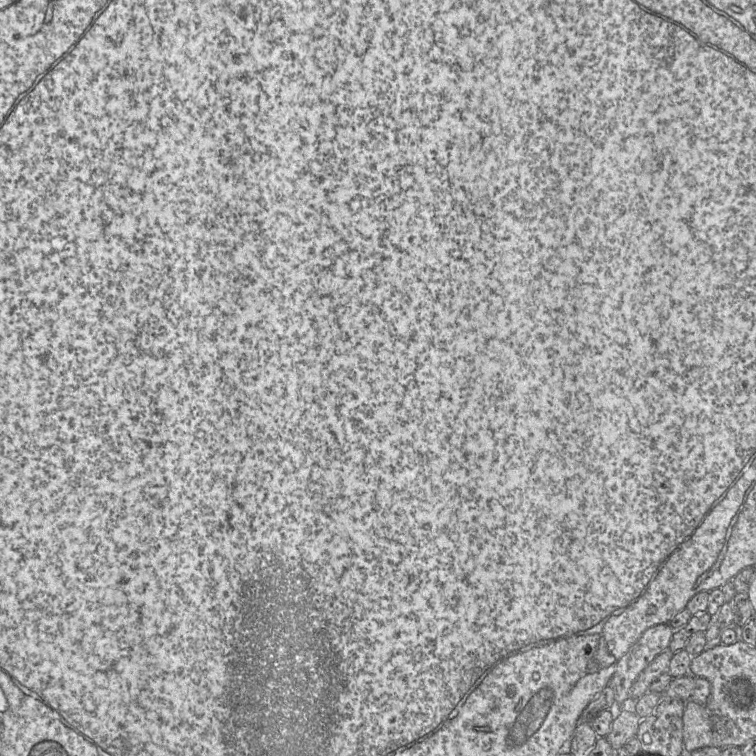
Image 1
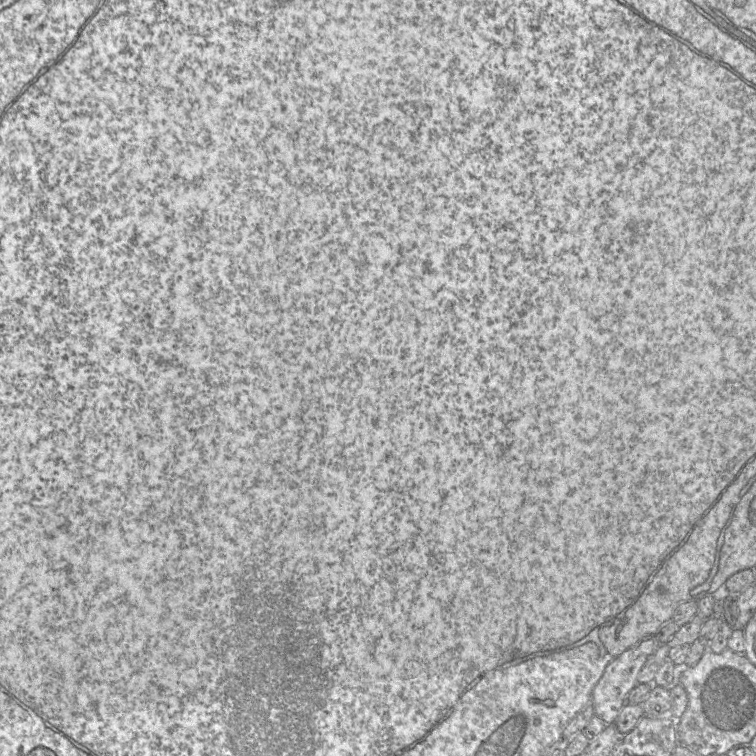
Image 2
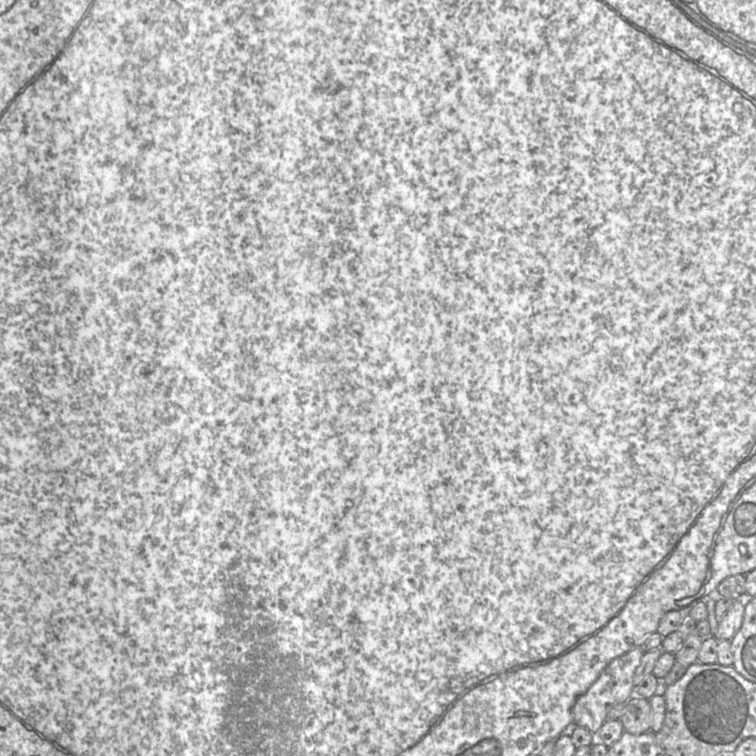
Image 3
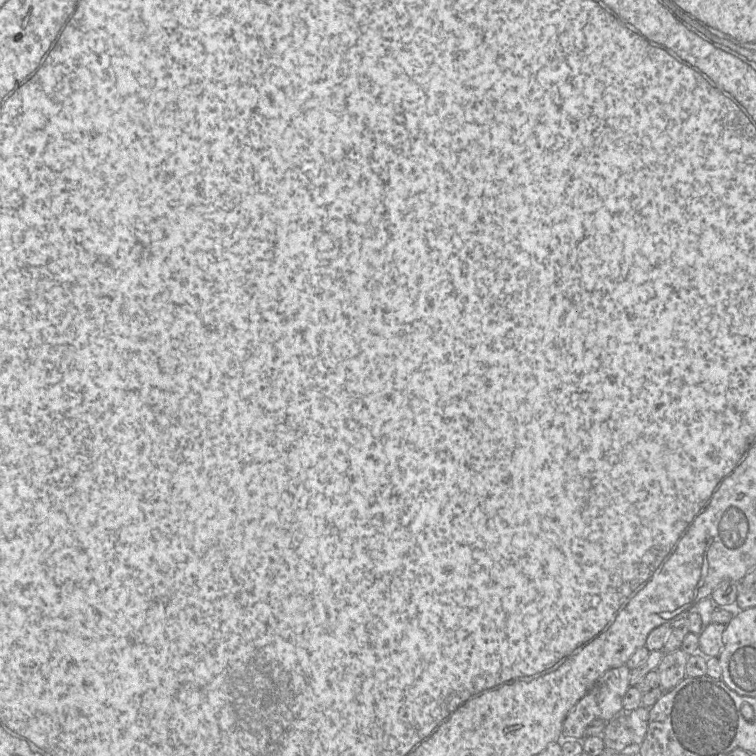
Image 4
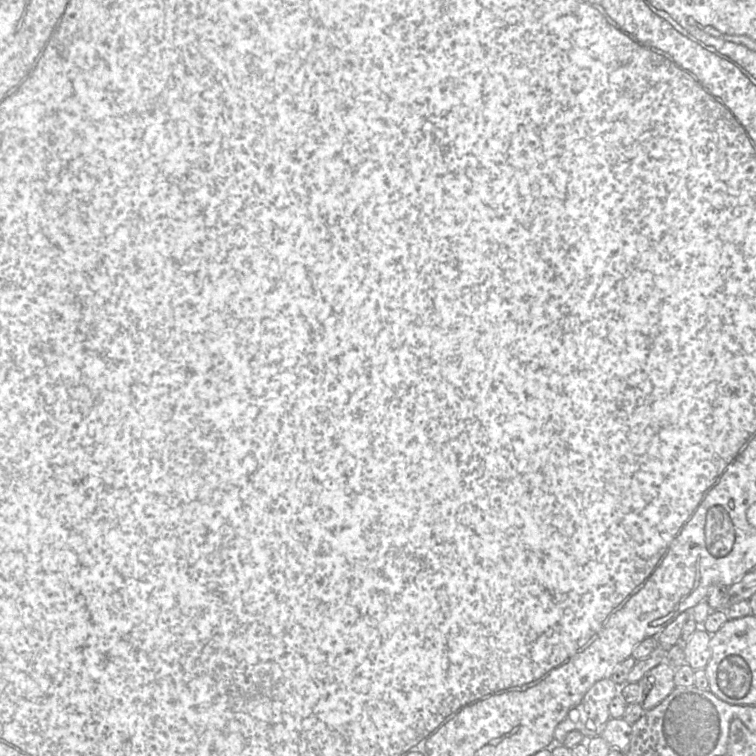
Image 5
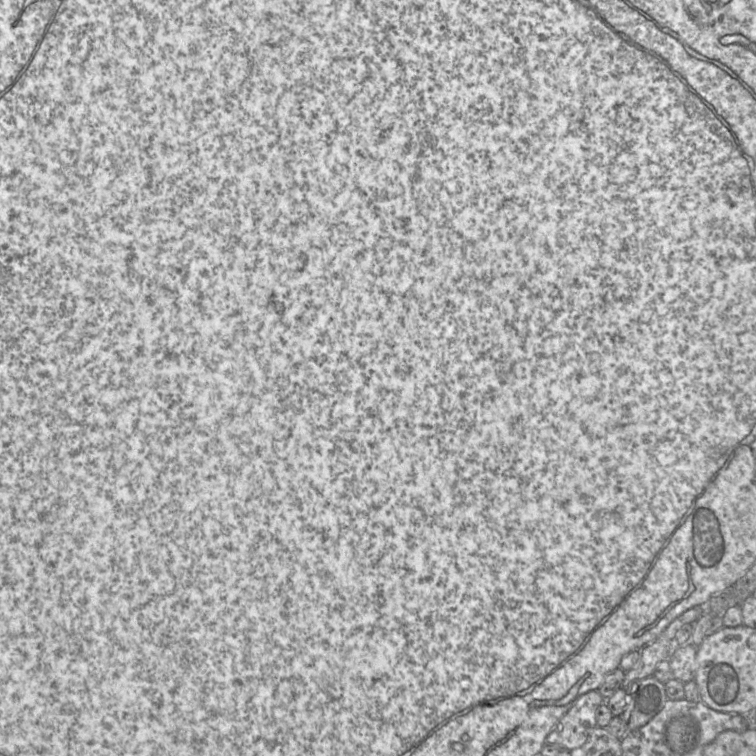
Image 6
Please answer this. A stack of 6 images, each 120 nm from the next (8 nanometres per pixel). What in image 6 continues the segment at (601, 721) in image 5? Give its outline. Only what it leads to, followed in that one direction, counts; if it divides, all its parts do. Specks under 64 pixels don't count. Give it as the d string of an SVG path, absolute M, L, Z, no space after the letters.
M597 689L582 694L549 732L546 743L560 745L567 751L579 751L580 747L587 741L591 731L597 727L596 712L605 701Z

